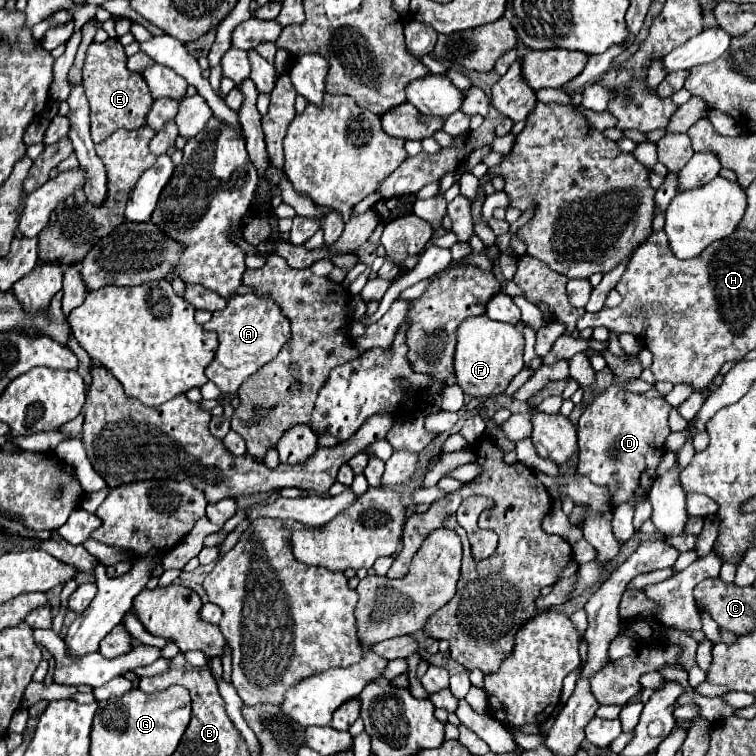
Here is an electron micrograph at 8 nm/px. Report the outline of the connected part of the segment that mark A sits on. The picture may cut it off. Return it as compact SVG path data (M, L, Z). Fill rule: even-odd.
M247 294L231 298L227 308L213 312L213 318L203 328L213 330L219 336L219 348L205 374L219 386L221 392L235 392L251 374L271 362L271 358L277 358L285 342L291 340L291 322L269 294Z

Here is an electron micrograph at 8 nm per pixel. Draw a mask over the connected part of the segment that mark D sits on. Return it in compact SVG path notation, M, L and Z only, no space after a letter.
M619 384L609 386L579 418L579 472L591 482L607 486L615 504L625 500L637 504L657 478L655 470L665 454L665 438L671 432L667 424L669 410L671 406L663 398L649 400L641 394L625 392Z

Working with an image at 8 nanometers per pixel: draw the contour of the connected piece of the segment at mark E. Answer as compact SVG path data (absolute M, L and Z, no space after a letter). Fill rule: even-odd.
M107 40L101 44L91 42L89 44L87 56L85 56L85 66L83 66L83 88L85 88L85 96L89 100L89 106L91 106L91 138L95 144L103 142L119 128L135 130L135 128L141 128L145 124L145 116L147 116L147 110L151 110L153 98L147 90L143 76L139 72L127 70L127 54L125 54L125 48L119 40Z

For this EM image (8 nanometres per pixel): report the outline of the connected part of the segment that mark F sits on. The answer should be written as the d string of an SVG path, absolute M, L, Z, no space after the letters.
M487 314L471 316L463 320L457 330L457 348L453 358L457 384L463 388L465 394L475 398L487 398L505 392L513 376L525 366L523 346L525 346L525 338L515 326L495 322L487 318Z

